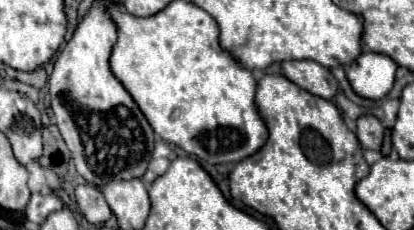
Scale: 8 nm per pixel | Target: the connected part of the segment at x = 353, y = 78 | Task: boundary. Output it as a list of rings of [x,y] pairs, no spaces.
[[[362,52],[352,64],[346,66],[346,76],[360,96],[378,100],[392,90],[396,68],[398,64],[386,54]]]

